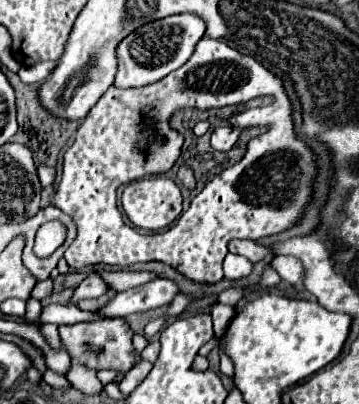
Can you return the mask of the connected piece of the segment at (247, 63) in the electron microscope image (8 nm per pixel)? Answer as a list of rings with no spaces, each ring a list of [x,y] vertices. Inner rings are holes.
[[[203,38],[195,46],[191,60],[187,60],[181,68],[165,76],[155,84],[147,84],[143,88],[111,88],[97,100],[97,104],[89,110],[75,132],[73,146],[65,152],[63,158],[63,178],[57,186],[53,196],[53,204],[61,208],[65,214],[71,216],[77,236],[73,244],[65,250],[65,260],[71,268],[79,270],[83,266],[93,266],[97,262],[109,266],[129,266],[135,262],[149,262],[161,260],[175,266],[187,278],[195,282],[219,282],[223,278],[223,258],[227,254],[227,244],[233,238],[249,238],[257,240],[263,236],[279,234],[285,228],[293,226],[299,218],[303,206],[311,194],[311,178],[315,174],[313,154],[305,146],[303,140],[295,138],[295,130],[291,124],[289,114],[289,100],[283,92],[283,84],[275,78],[267,68],[263,68],[251,56],[243,56],[235,48],[229,48],[223,40]],[[257,96],[271,96],[273,102],[263,106],[261,112],[261,126],[269,126],[267,132],[249,140],[243,158],[233,164],[233,168],[223,170],[211,182],[205,184],[203,192],[191,200],[187,212],[183,212],[167,230],[159,232],[139,232],[123,222],[121,212],[117,210],[117,188],[149,174],[159,174],[165,166],[165,154],[179,154],[181,142],[177,144],[159,144],[159,138],[165,136],[163,124],[169,126],[169,118],[181,108],[197,108],[197,110],[211,110],[223,108],[225,104],[243,104]]]

